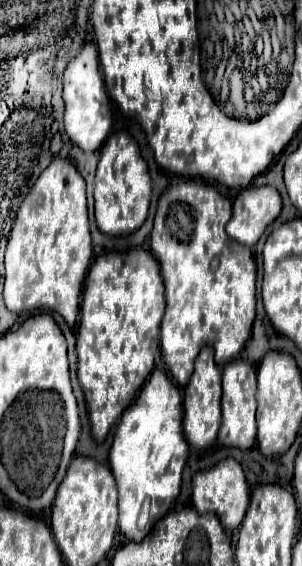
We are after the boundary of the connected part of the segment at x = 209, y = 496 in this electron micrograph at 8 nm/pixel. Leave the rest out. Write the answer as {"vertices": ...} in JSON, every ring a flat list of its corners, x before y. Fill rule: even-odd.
{"vertices":[[227,457,205,471,197,471,193,475,193,505,199,513,217,513,221,519,221,525,227,531,237,529,249,505,249,483,245,479,245,473,239,461,233,457]]}

